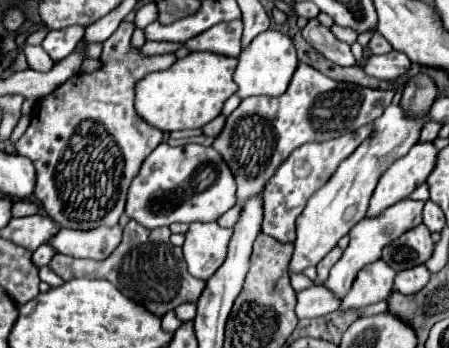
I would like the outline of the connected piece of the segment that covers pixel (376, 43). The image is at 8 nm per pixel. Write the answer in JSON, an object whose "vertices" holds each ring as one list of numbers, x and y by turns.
{"vertices":[[378,31,372,35,368,47,370,47,370,51,372,51,374,55,378,55,378,53,390,53,390,51,392,51,392,45,390,45]]}

